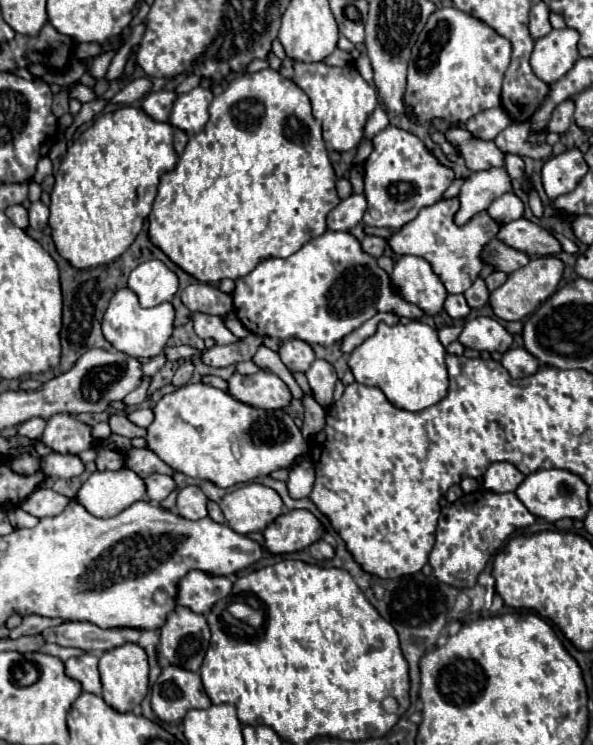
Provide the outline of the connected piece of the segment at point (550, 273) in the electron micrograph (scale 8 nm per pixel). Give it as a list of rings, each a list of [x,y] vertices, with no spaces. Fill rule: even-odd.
[[[541,256],[541,258],[533,258],[527,266],[509,274],[507,282],[491,294],[489,304],[495,312],[495,316],[503,318],[503,320],[521,320],[521,318],[529,316],[543,300],[547,300],[557,290],[559,280],[563,276],[563,268],[565,268],[565,264],[557,256]]]

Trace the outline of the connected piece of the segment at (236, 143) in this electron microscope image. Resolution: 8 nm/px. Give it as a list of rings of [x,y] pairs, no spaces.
[[[265,68],[261,72],[243,74],[235,80],[231,80],[229,86],[223,90],[223,94],[213,98],[213,102],[209,106],[209,114],[211,114],[211,118],[205,124],[203,132],[193,134],[189,138],[189,144],[185,146],[185,152],[179,156],[175,170],[163,174],[163,178],[161,178],[159,194],[157,194],[157,198],[153,202],[153,210],[149,214],[149,240],[157,248],[161,248],[171,258],[173,264],[177,264],[183,272],[195,276],[197,280],[203,280],[203,282],[219,282],[223,278],[237,280],[237,278],[249,274],[259,260],[271,258],[271,256],[287,258],[287,256],[295,254],[307,240],[321,236],[327,230],[327,214],[341,202],[341,198],[337,196],[337,188],[335,188],[337,176],[329,162],[329,156],[327,156],[327,150],[325,150],[325,144],[321,138],[321,124],[311,114],[309,96],[297,84],[291,84],[291,80],[279,76],[277,70]]]

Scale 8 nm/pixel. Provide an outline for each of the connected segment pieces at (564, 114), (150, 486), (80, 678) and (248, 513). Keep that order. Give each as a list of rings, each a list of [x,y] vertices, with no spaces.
[[[565,100],[561,102],[555,110],[553,110],[553,116],[551,116],[551,122],[549,122],[549,132],[565,132],[569,126],[571,126],[571,118],[573,118],[573,112],[575,112],[575,104],[573,100]]]
[[[151,474],[145,478],[145,484],[147,484],[147,496],[155,502],[165,500],[177,488],[175,480],[165,474]]]
[[[83,654],[77,658],[69,658],[65,662],[65,674],[71,680],[77,680],[83,692],[101,694],[101,678],[97,670],[97,658],[93,654]]]
[[[257,482],[227,492],[219,506],[227,524],[239,534],[265,530],[283,512],[281,496],[273,488]]]

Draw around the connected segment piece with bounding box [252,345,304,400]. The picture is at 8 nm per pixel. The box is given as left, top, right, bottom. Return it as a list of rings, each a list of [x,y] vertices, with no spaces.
[[[261,345],[252,361],[260,368],[269,368],[271,372],[277,374],[287,384],[292,396],[302,400],[304,392],[295,381],[293,373],[281,362],[281,358],[275,352],[271,352],[268,347]]]

